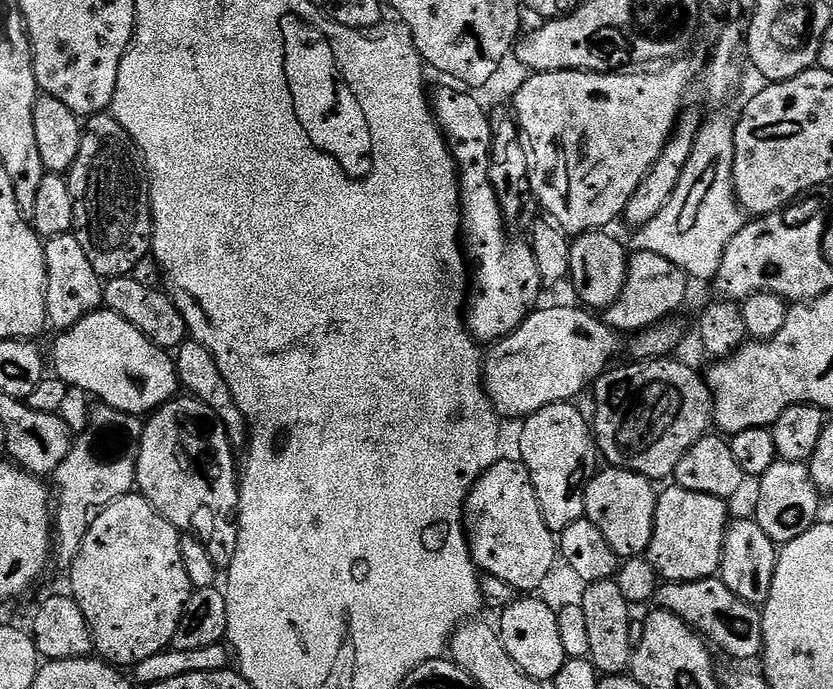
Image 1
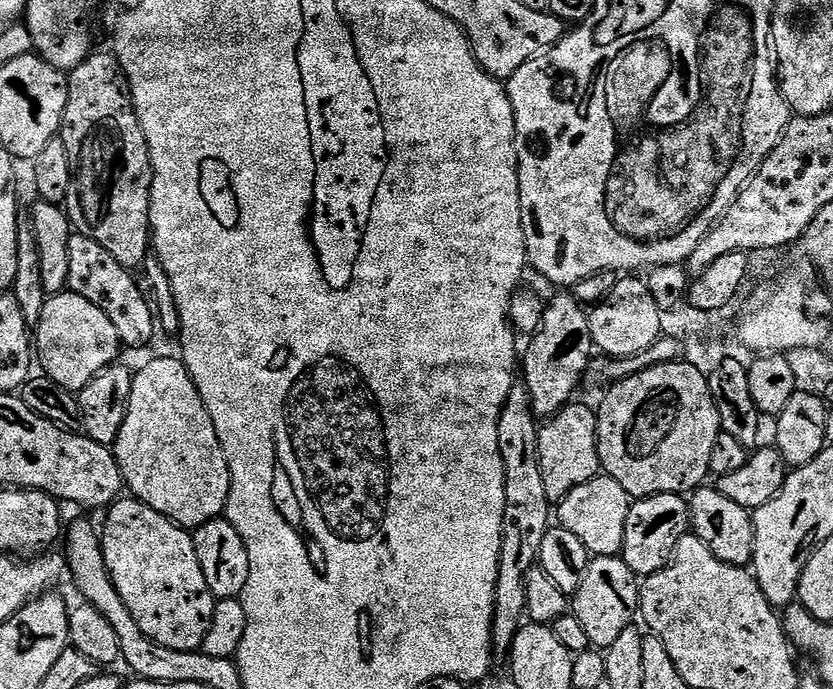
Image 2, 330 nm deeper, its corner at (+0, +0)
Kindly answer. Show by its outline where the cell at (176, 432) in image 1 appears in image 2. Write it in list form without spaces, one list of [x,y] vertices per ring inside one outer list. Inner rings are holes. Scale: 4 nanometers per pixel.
[[[160,356],[135,369],[126,422],[114,451],[127,491],[181,528],[195,530],[224,516],[232,485],[230,466],[183,359]]]

